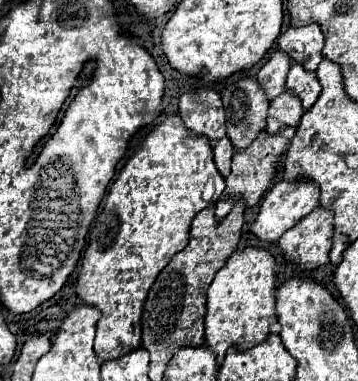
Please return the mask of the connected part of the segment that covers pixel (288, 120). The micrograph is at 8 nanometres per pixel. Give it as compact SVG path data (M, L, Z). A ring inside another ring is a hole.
M284 90L280 96L276 96L270 102L266 130L270 134L274 134L282 126L298 126L302 114L304 114L304 110L302 110L302 104L300 104L298 96L294 96L290 90Z

